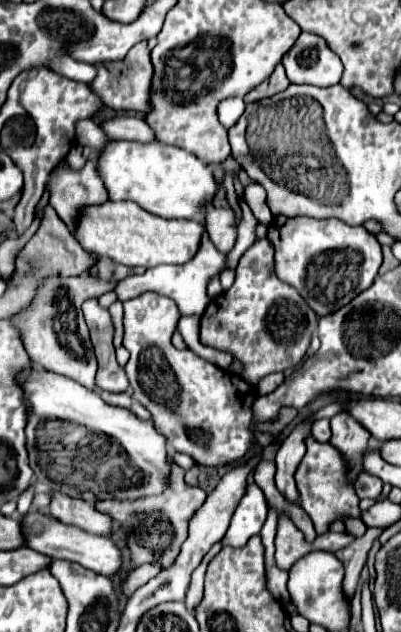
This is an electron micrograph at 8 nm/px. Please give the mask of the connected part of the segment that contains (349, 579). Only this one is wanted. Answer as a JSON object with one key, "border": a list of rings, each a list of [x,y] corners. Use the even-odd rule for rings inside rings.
{"border":[[[367,528],[367,534],[363,538],[357,538],[353,540],[347,548],[343,550],[337,550],[335,556],[343,562],[343,568],[345,568],[345,578],[343,578],[343,594],[347,598],[347,602],[353,600],[355,596],[355,588],[359,584],[359,576],[361,576],[361,570],[363,570],[363,564],[367,560],[367,552],[373,544],[373,540],[381,534],[379,528]]]}

